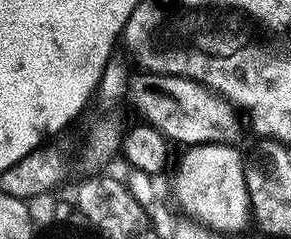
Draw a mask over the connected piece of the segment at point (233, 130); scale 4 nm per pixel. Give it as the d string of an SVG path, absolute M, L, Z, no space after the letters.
M142 72L141 75L135 75L130 82L129 93L131 98L134 98L135 104L138 106L139 110L144 113L143 119L150 124L151 127L157 129L165 138L169 141L174 141L182 144L181 146L190 147L192 145L202 145L202 144L231 144L237 143L238 138L242 132L242 124L244 128L244 122L240 120L241 115L237 108L234 107L233 104L230 103L229 100L225 99L225 97L219 95L218 93L212 91L208 87L204 87L202 83L197 83L195 80L188 79L185 76L176 76L176 75L160 75L158 73L147 73Z

